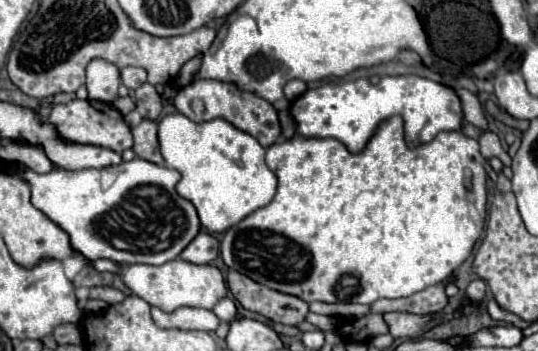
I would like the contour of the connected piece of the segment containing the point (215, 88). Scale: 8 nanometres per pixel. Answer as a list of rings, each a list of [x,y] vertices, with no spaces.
[[[194,78],[188,86],[184,86],[184,88],[178,90],[178,94],[174,98],[174,106],[176,106],[178,112],[182,112],[184,116],[188,116],[194,122],[206,122],[206,120],[214,120],[214,118],[226,118],[236,128],[252,134],[264,148],[268,148],[274,142],[278,142],[280,134],[282,134],[276,108],[268,100],[264,100],[264,98],[260,98],[256,94],[248,94],[244,90],[238,90],[230,82]]]

